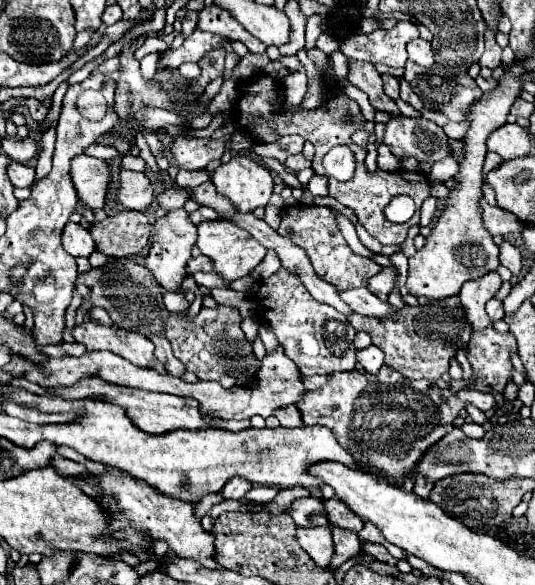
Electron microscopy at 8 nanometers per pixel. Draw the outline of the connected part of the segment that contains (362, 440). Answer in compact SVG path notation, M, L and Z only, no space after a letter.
M358 370L334 372L330 374L328 384L306 392L296 408L306 426L326 426L362 468L378 468L382 476L396 484L416 468L430 446L454 428L452 422L466 404L474 404L482 412L496 406L492 394L482 394L478 390L460 390L458 394L452 394L428 380L406 380L398 390L392 388L390 392L386 388L388 386L378 384L378 374L372 376Z

